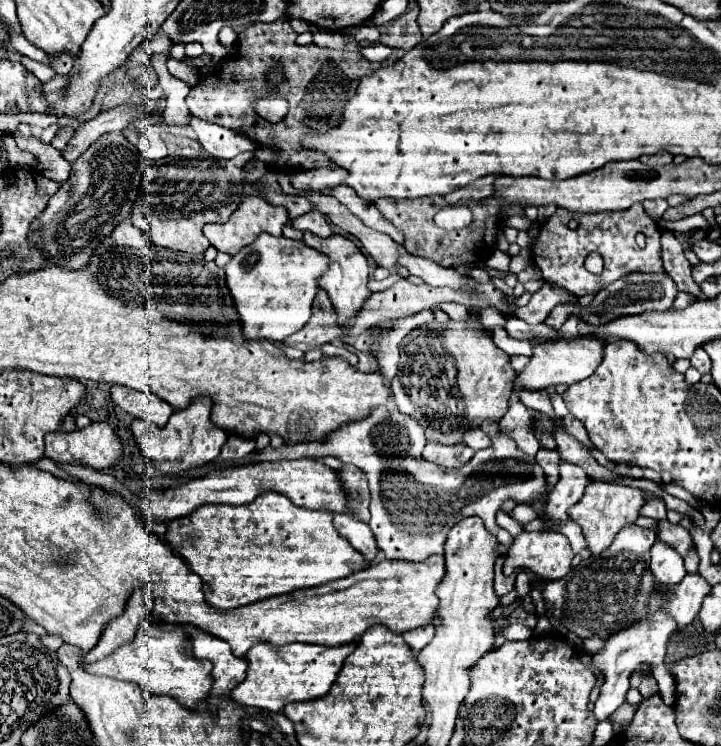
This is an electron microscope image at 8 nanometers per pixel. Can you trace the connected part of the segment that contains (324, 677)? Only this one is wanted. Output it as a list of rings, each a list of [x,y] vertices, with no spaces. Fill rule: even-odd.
[[[354,643],[338,648],[315,644],[287,644],[271,648],[269,644],[259,644],[249,650],[247,678],[237,684],[231,698],[241,706],[255,706],[271,712],[279,712],[285,704],[297,700],[313,700],[325,696],[337,680],[345,658],[356,648]]]

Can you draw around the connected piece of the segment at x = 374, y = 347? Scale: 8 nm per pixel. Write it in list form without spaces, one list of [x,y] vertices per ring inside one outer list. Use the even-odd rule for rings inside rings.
[[[430,309],[420,311],[415,316],[409,316],[409,318],[401,318],[395,322],[395,326],[385,332],[385,334],[377,334],[377,336],[371,336],[371,334],[363,334],[363,336],[357,336],[355,340],[355,348],[361,350],[361,352],[369,352],[377,358],[379,366],[381,366],[381,374],[385,378],[393,378],[397,374],[397,362],[399,362],[399,344],[401,340],[417,326],[421,324],[427,324],[429,321],[435,319],[434,312]]]

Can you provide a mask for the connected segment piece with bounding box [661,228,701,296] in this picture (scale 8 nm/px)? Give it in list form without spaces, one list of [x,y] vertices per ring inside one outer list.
[[[661,228],[661,246],[663,246],[661,258],[663,258],[665,272],[673,278],[678,290],[689,292],[693,296],[701,296],[699,286],[695,284],[692,278],[692,265],[685,258],[683,244],[675,236],[675,232]]]

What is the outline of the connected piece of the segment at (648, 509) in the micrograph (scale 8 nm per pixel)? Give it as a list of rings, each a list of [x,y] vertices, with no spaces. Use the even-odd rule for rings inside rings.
[[[651,498],[651,500],[647,500],[643,506],[641,506],[641,510],[639,510],[639,514],[641,516],[649,516],[649,518],[653,518],[653,520],[665,520],[665,502],[663,500],[659,500],[659,498]]]

